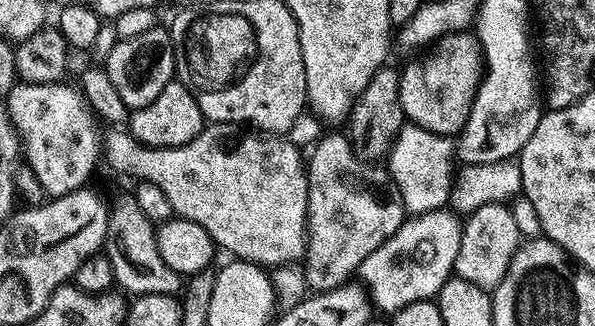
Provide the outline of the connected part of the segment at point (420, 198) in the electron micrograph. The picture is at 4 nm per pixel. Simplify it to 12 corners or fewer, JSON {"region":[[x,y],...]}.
{"region":[[406,123],[388,172],[407,214],[451,200],[454,143]]}

